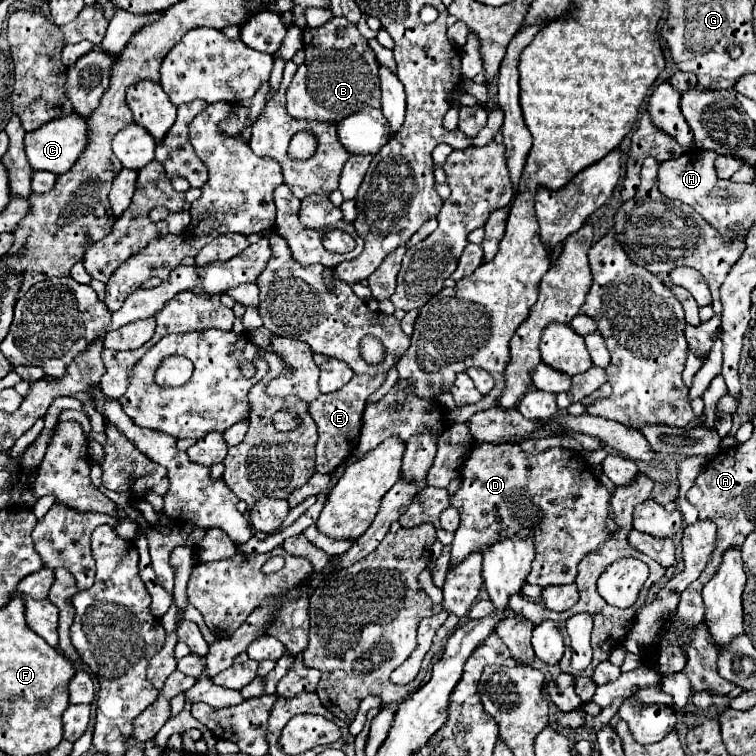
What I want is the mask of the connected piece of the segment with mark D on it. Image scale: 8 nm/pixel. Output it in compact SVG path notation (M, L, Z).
M476 443L470 457L466 459L464 467L462 467L462 483L460 483L460 489L450 495L450 505L460 509L460 525L454 533L454 543L452 543L452 561L450 563L460 563L470 551L482 551L482 547L506 537L506 535L512 535L512 533L522 533L522 535L530 535L532 529L534 529L534 543L536 543L536 559L532 563L532 571L528 575L528 583L536 583L540 587L548 587L548 585L564 585L564 583L574 583L576 581L576 565L578 561L590 553L590 551L596 551L602 543L606 543L608 539L612 539L612 533L608 529L608 515L610 515L610 493L608 489L600 483L600 479L594 477L592 469L590 467L584 467L588 465L582 455L578 451L572 451L572 449L564 449L564 447L550 447L542 453L524 453L516 443L502 443L502 445L492 445L492 443Z

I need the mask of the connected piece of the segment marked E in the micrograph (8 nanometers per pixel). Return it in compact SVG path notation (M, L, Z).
M386 373L378 375L354 375L346 387L340 391L334 391L330 395L320 395L316 401L310 403L308 411L318 425L318 443L316 443L316 471L330 475L340 463L346 461L346 457L354 451L358 437L360 437L360 427L362 427L362 413L366 399L382 387L386 381Z

